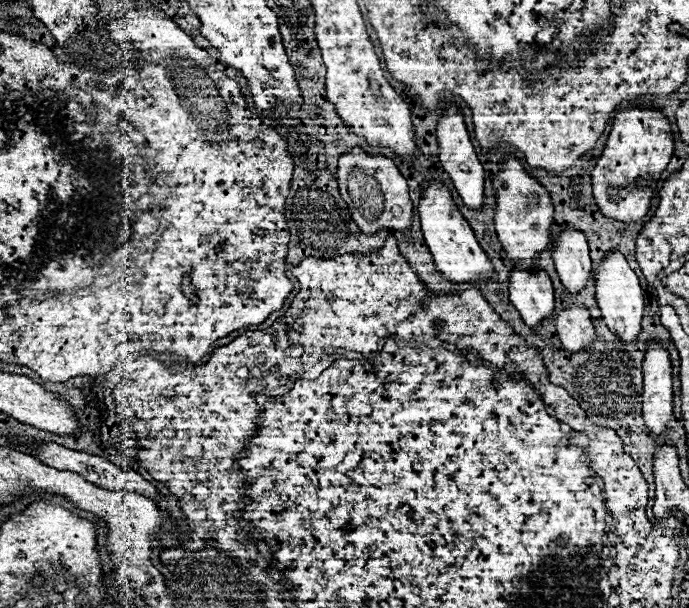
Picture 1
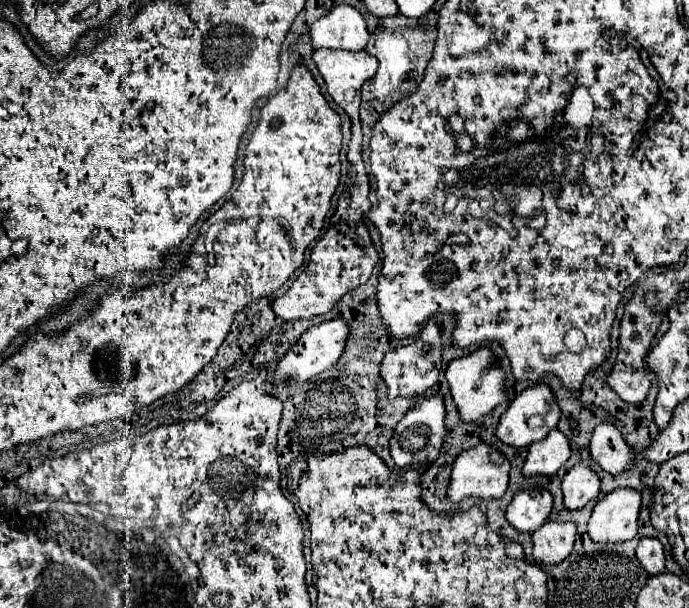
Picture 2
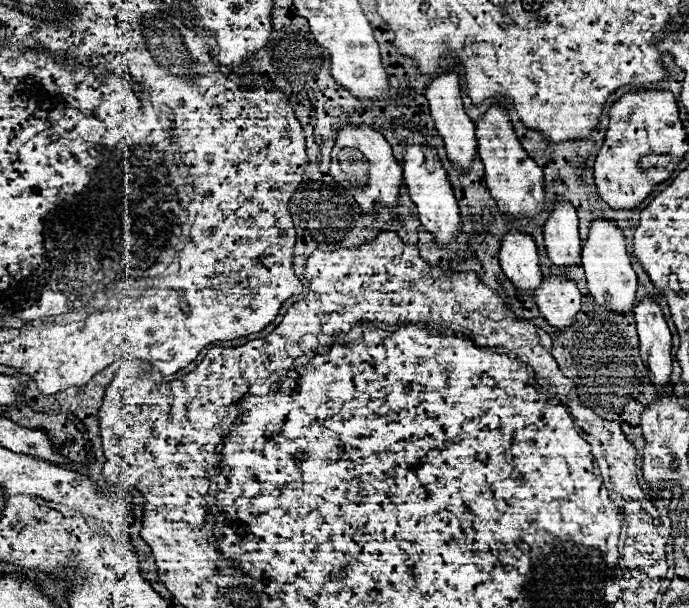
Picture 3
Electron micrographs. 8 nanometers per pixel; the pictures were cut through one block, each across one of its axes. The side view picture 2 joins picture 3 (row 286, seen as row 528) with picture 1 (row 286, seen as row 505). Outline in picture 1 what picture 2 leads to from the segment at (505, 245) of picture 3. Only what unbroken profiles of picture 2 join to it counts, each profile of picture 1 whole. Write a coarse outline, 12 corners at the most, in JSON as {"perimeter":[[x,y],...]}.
{"perimeter":[[540,268],[510,274],[510,302],[530,328],[554,312]]}

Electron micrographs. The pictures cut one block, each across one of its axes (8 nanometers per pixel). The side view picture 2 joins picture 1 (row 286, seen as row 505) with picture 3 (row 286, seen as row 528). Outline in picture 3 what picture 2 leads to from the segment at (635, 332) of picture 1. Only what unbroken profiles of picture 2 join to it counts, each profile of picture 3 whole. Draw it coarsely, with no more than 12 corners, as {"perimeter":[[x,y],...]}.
{"perimeter":[[594,220],[582,248],[596,304],[636,304],[624,232]]}

